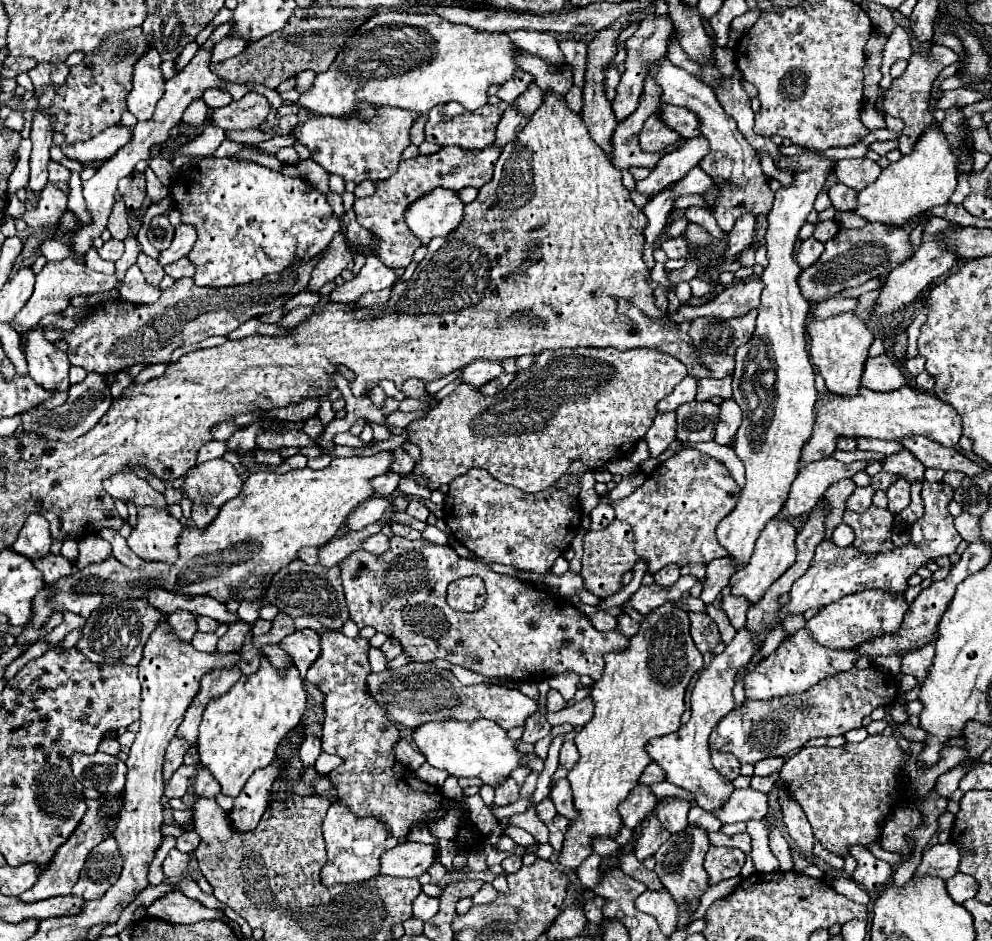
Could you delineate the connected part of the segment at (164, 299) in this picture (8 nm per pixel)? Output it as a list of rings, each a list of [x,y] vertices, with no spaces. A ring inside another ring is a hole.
[[[320,257],[286,269],[280,275],[268,275],[262,281],[228,289],[198,287],[190,277],[184,277],[178,279],[172,287],[164,289],[156,303],[134,305],[124,299],[104,301],[90,307],[88,315],[72,331],[62,331],[54,325],[48,325],[44,327],[44,337],[52,343],[66,341],[70,363],[82,367],[88,373],[94,371],[100,375],[116,375],[118,371],[130,369],[138,363],[168,363],[172,351],[178,347],[200,343],[214,335],[228,335],[248,319],[282,307],[308,285],[310,271],[318,259]]]

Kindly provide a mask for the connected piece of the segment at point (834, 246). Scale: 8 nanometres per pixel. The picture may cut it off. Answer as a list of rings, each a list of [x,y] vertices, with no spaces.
[[[914,221],[912,225],[908,225],[908,229],[880,229],[880,225],[864,225],[856,231],[838,231],[824,245],[824,253],[820,255],[820,259],[808,269],[802,269],[802,273],[798,275],[800,293],[808,303],[822,303],[834,297],[834,293],[840,293],[848,287],[858,287],[872,277],[894,271],[900,263],[910,257],[908,235],[912,227]]]

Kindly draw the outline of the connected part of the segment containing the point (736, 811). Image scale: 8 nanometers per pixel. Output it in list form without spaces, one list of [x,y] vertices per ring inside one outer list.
[[[748,787],[748,789],[734,789],[732,797],[714,815],[722,823],[736,823],[736,821],[764,819],[766,813],[768,813],[768,795]]]

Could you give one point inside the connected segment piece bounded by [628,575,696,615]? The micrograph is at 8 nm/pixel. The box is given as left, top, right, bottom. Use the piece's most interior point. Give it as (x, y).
(646, 599)

